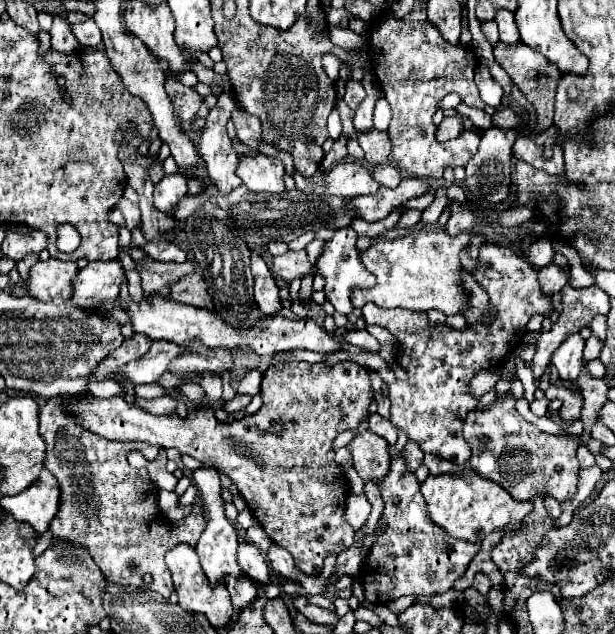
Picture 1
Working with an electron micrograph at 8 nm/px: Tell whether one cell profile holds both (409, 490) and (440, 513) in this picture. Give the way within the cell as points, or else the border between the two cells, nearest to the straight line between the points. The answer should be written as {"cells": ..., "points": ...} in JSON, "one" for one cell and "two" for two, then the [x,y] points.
{"cells":"two","points":[[420,483],[420,490],[427,502],[427,509],[433,523],[445,529],[454,538],[465,539],[465,541],[470,542],[480,542]]}

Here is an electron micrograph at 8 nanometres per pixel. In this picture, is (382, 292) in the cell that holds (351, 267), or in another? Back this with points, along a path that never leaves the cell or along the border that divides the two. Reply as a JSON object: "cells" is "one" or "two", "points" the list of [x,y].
{"cells":"two","points":[[356,308],[352,302],[352,294],[357,289],[373,288],[377,284],[377,278],[370,271],[367,271],[363,263],[361,263],[360,252]]}

